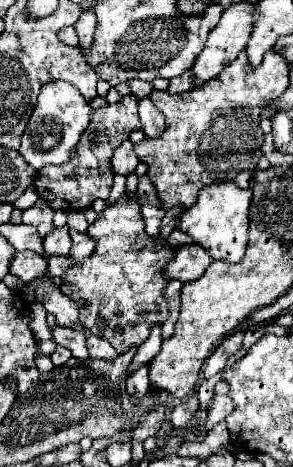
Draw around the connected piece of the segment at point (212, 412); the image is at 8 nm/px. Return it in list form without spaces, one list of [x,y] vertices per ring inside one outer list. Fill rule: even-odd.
[[[214,395],[212,405],[208,407],[208,417],[206,417],[204,429],[210,431],[214,425],[218,425],[222,419],[226,419],[232,413],[232,409],[234,409],[234,405],[228,395]]]

